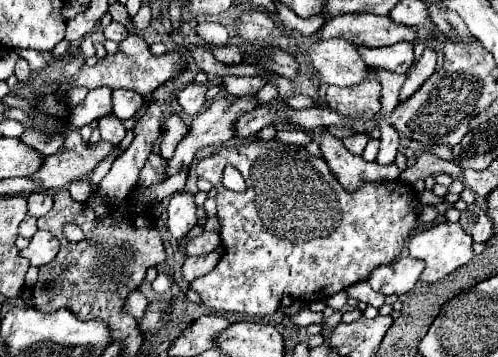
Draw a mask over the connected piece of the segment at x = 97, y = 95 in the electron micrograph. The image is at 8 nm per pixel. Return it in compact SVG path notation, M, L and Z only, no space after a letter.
M95 88L89 90L87 98L71 110L69 120L75 126L85 126L97 118L103 118L109 112L111 112L111 88Z

